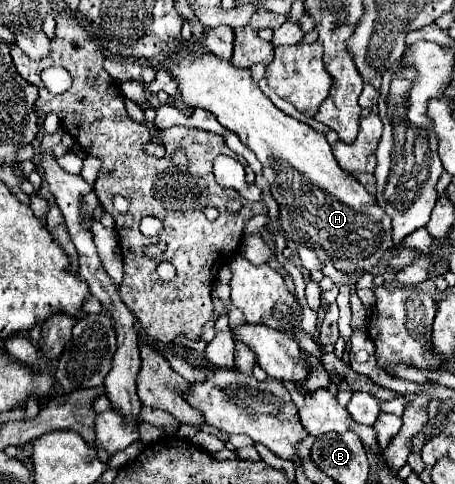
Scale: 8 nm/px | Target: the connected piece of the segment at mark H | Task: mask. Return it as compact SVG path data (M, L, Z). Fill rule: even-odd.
M180 51L174 59L174 65L168 71L178 85L182 101L188 107L198 107L214 113L222 127L234 131L242 139L242 143L256 153L258 161L264 167L262 175L270 183L270 193L280 207L280 227L292 241L306 243L318 255L320 261L328 257L334 263L334 267L344 273L370 271L374 267L374 249L382 249L382 245L386 243L386 237L392 229L391 219L376 203L362 205L362 199L372 199L372 195L368 195L368 191L350 173L342 171L322 133L316 133L308 125L294 121L290 115L284 115L258 89L250 69L238 69L230 61L220 59L210 51Z

